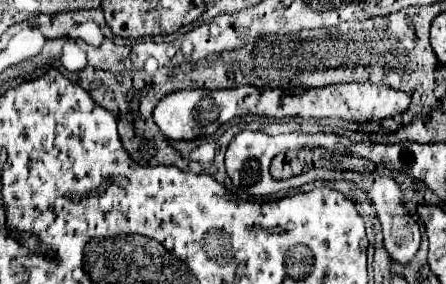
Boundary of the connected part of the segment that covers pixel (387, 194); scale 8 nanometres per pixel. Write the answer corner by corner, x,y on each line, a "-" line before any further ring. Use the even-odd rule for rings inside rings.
372,174
374,176
374,184
370,188
370,196
372,196
372,202
376,206
376,214
378,214
378,220
380,220
382,233
384,237
384,246
390,256
394,258
394,264
402,264
406,266
414,254
418,252
418,248
421,243
421,231
420,226
404,208
406,200
400,192
400,186
388,178
388,176
380,176
380,174

